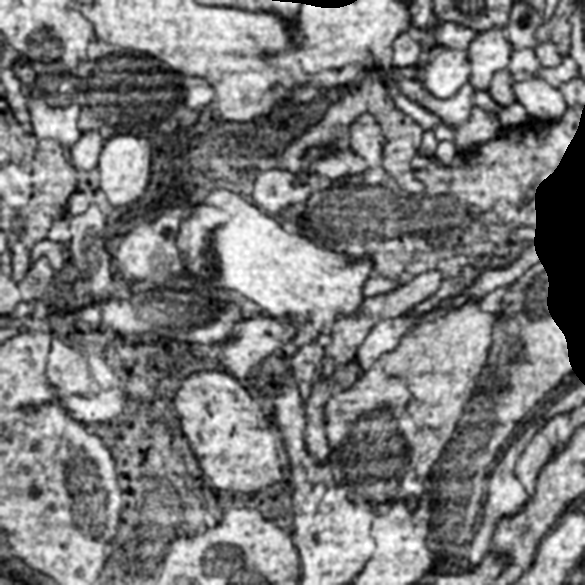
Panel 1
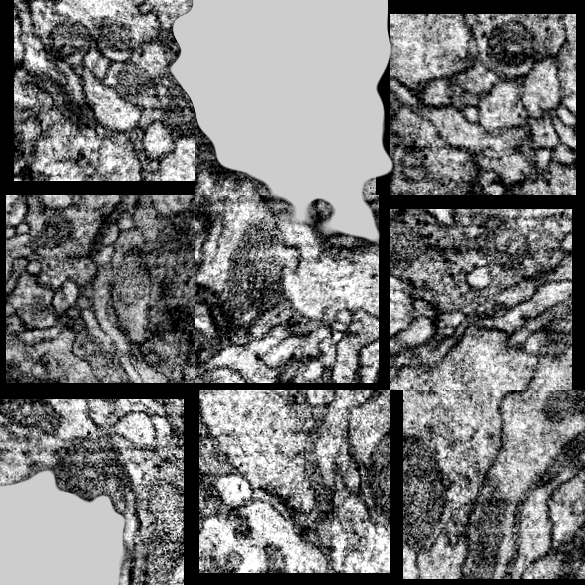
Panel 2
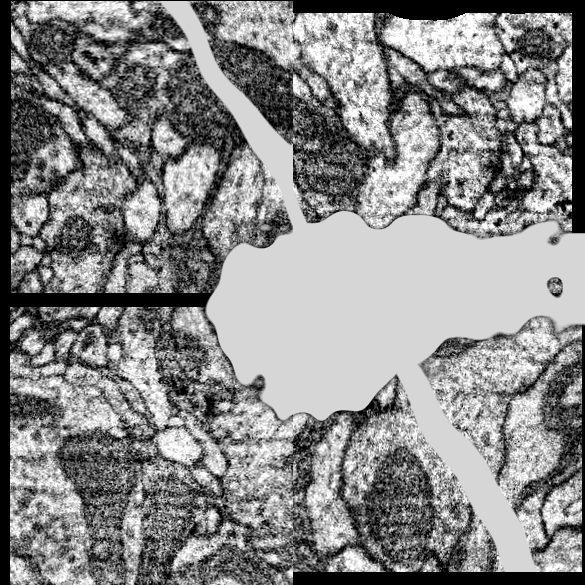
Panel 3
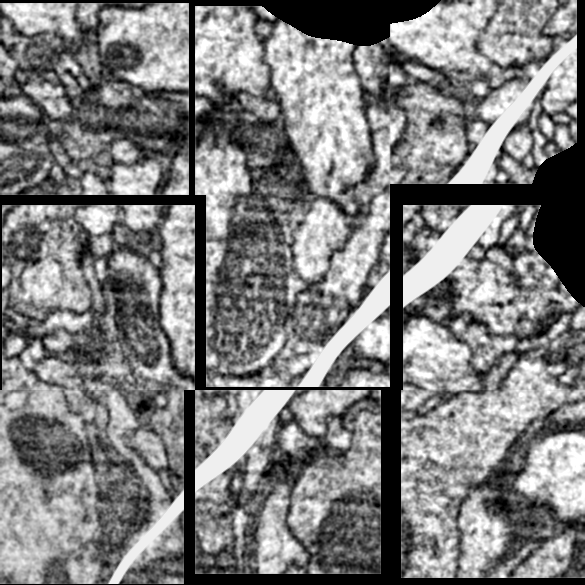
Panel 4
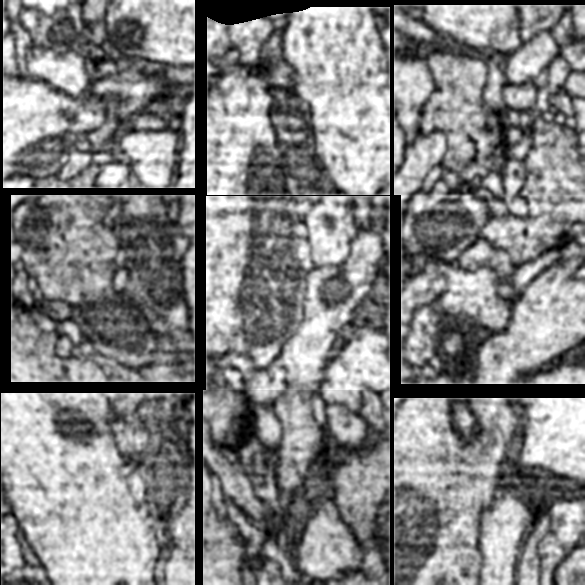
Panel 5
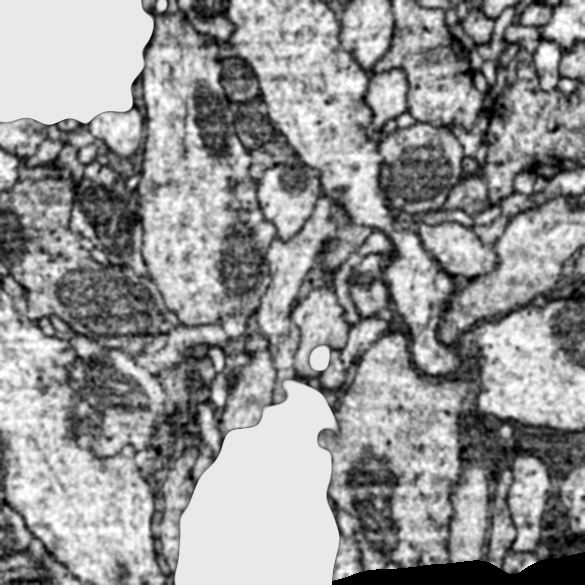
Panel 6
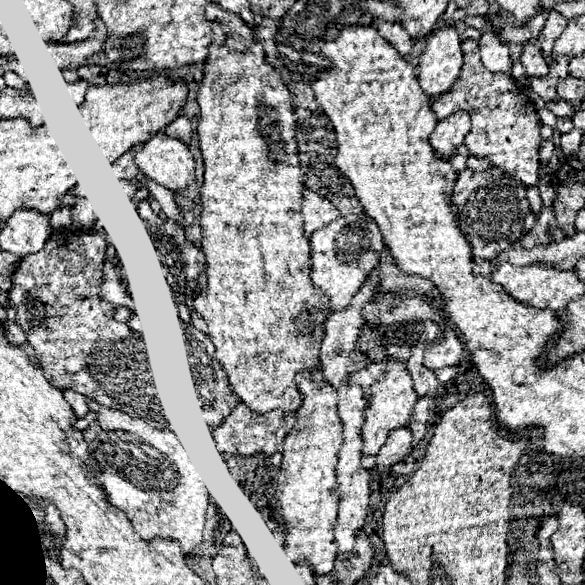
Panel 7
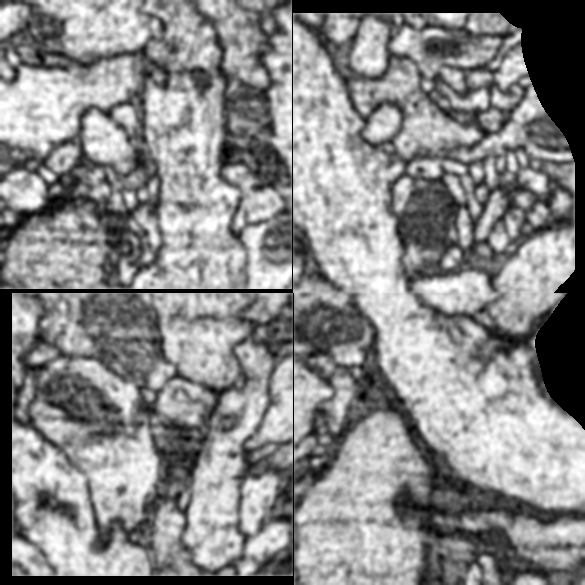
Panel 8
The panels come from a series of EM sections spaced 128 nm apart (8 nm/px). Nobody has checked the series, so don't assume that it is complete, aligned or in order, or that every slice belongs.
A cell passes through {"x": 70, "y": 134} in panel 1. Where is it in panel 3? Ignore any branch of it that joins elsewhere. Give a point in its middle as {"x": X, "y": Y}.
{"x": 90, "y": 95}

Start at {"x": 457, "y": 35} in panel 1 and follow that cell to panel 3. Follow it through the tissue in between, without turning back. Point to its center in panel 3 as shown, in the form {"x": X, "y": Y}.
{"x": 484, "y": 81}

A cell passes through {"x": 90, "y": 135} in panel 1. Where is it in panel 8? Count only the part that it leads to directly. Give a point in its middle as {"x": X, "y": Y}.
{"x": 125, "y": 114}

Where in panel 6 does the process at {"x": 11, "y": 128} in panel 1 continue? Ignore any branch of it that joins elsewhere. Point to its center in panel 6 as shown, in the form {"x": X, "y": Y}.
{"x": 28, "y": 227}

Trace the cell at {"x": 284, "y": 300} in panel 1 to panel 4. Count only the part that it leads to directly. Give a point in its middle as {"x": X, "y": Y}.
{"x": 424, "y": 354}

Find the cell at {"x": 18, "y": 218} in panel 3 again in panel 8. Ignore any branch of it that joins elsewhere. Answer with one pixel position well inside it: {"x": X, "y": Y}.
{"x": 26, "y": 193}

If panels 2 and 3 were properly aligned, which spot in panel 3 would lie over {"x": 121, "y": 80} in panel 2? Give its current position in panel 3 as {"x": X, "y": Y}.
{"x": 119, "y": 76}

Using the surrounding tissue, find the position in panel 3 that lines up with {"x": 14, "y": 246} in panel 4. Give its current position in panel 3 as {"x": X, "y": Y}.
{"x": 60, "y": 248}

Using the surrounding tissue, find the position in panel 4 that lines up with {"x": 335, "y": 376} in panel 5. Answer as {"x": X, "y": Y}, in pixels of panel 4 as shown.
{"x": 296, "y": 413}

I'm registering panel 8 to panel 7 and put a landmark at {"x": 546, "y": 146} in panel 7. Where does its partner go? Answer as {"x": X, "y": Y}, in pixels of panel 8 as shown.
{"x": 472, "y": 166}

